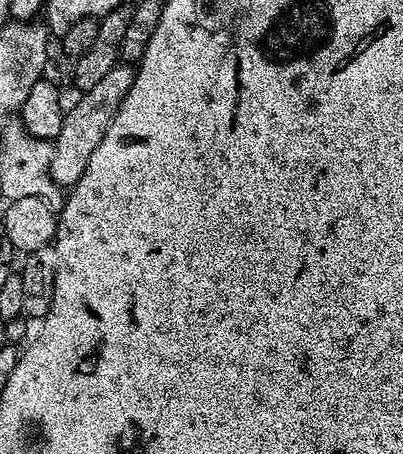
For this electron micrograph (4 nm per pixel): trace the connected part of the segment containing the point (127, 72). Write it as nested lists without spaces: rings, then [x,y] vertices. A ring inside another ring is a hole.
[[[117,64],[106,72],[106,77],[94,88],[83,91],[73,106],[69,105],[64,112],[62,132],[51,143],[52,159],[50,160],[49,176],[60,188],[71,188],[78,180],[82,180],[82,172],[86,172],[86,164],[90,164],[90,156],[94,156],[94,148],[102,144],[102,136],[106,136],[106,128],[110,120],[118,112],[122,100],[126,100],[126,92],[134,84],[135,69],[128,64]]]

